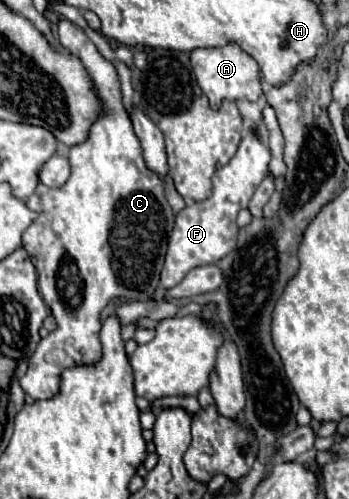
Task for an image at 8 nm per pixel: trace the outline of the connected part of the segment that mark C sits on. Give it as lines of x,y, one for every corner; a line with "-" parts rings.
61,19
57,27
59,27
59,43
65,49
69,49
69,53
77,55
83,61
85,69
95,81
99,97
105,105
105,113
91,127
89,139
85,143
71,147
69,181
59,189
51,189
39,183
33,195
25,203
31,211
39,215
23,233
23,247
27,249
27,253
35,263
39,293
43,301
49,305
57,321
57,329
51,331
45,339
41,339
41,343
37,345
37,351
31,355
25,377
19,381
23,391
33,399
55,397
59,393
63,369
69,369
75,365
93,365
101,359
101,343
99,343
101,311
111,301
119,299
119,301
135,303
135,301
151,301
155,297
155,291
159,285
159,273
163,269
163,257
167,251
167,239
173,231
173,221
175,221
173,211
165,199
163,181
155,173
151,173
143,161
139,139
135,137
131,119
125,113
125,107
121,103
119,77
113,63
109,63
97,51
97,47
89,41
85,31
75,23

